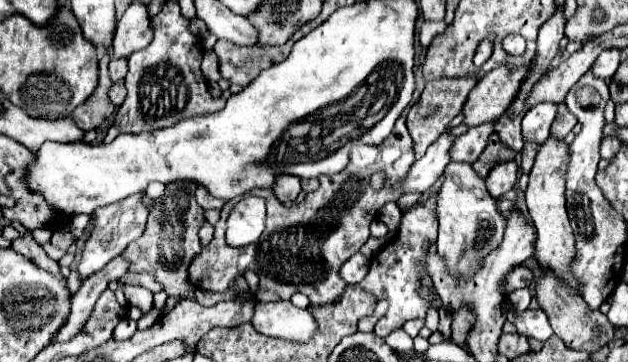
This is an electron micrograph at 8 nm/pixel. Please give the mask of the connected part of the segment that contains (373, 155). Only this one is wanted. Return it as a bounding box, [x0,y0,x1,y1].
[190,117,414,307]

